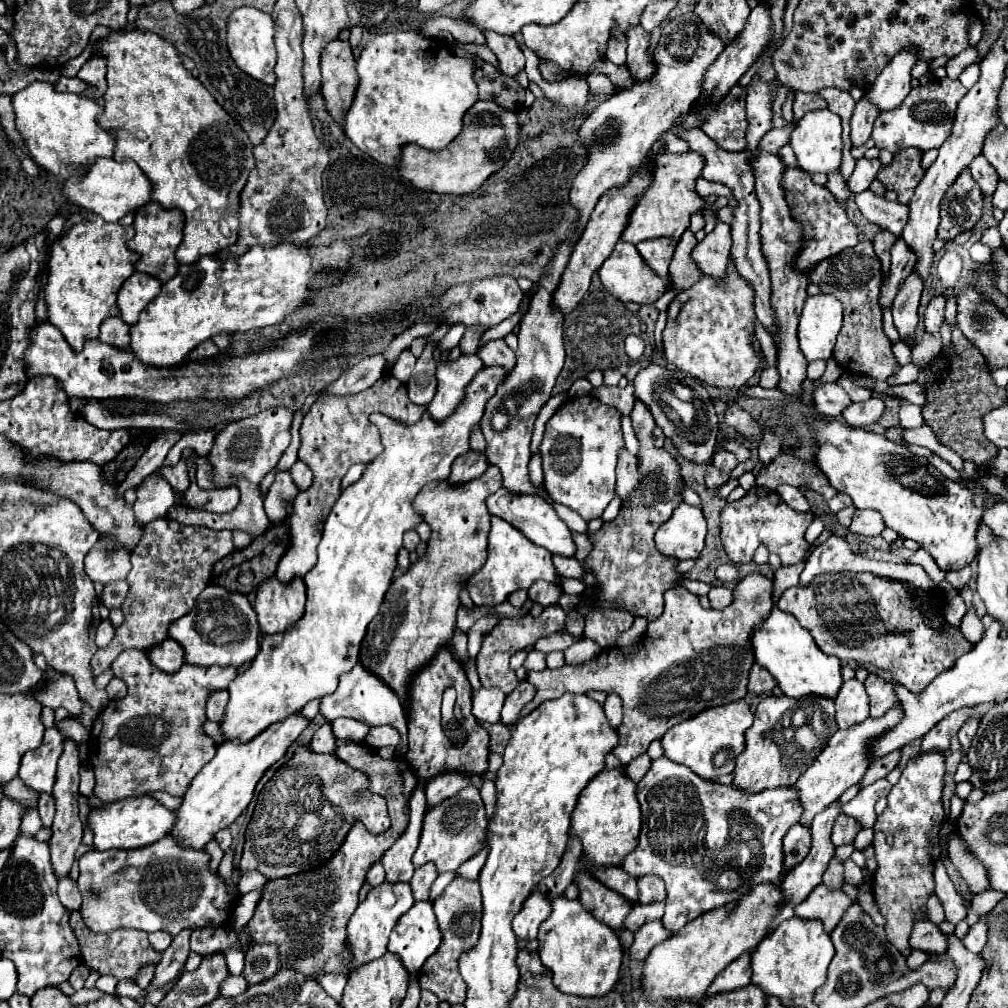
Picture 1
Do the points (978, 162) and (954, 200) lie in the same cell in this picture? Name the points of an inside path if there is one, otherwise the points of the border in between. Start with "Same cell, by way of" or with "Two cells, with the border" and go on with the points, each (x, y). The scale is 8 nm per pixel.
Two cells, with the border (969, 168), (973, 174), (973, 179), (978, 183), (984, 196)

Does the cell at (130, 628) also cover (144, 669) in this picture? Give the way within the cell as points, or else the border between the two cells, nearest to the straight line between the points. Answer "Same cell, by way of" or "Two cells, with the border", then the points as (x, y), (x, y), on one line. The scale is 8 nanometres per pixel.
Two cells, with the border (111, 670), (111, 665), (115, 662), (115, 659), (121, 653), (123, 653), (123, 651), (131, 649), (140, 649), (141, 651), (147, 652)

